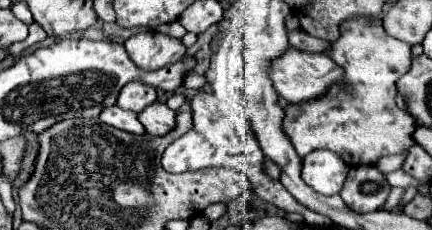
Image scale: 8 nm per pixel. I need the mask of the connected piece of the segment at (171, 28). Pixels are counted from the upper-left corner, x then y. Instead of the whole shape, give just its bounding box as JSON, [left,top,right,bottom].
[156,20,187,39]

